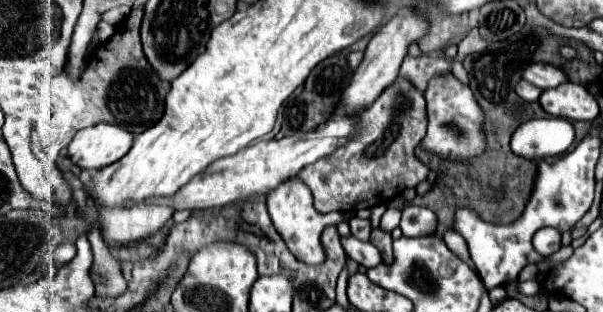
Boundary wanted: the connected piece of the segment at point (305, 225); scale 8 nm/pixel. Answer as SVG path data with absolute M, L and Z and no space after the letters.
M292 177L290 181L286 181L286 185L280 185L278 189L270 191L266 197L266 205L268 205L270 219L276 231L282 235L284 243L288 245L290 253L306 265L322 265L322 261L326 261L326 251L320 241L320 235L326 229L326 225L338 225L352 218L337 211L330 212L328 215L316 213L316 209L312 207L312 193L298 177Z

